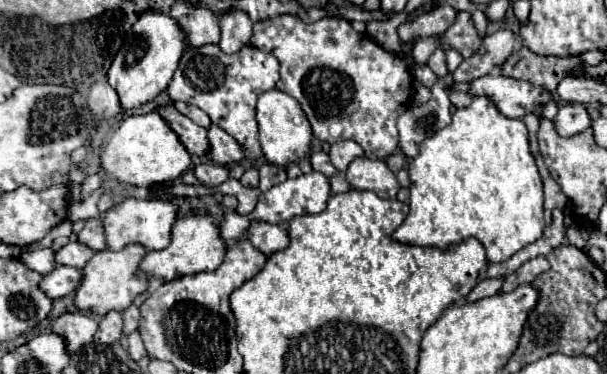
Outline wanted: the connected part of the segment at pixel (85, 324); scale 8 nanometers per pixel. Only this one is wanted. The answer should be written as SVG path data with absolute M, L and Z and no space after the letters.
M80 311L64 313L52 321L52 331L66 337L68 353L74 353L82 345L86 345L86 341L92 341L96 329L98 329L98 321Z

